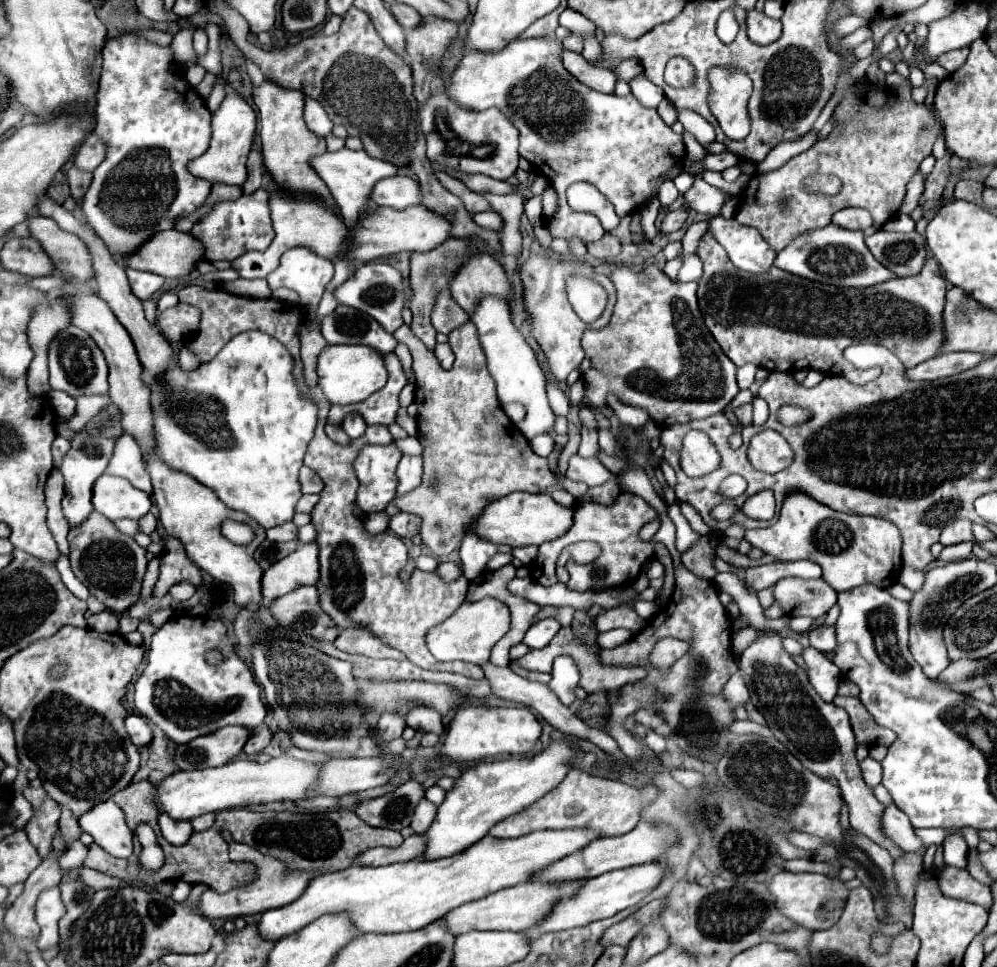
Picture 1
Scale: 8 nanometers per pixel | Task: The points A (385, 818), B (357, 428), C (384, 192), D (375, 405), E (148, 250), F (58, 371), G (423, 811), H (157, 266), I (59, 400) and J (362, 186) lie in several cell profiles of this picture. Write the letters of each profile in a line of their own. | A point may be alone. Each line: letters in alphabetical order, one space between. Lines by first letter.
A
B
C
D
E H
F
G
I
J

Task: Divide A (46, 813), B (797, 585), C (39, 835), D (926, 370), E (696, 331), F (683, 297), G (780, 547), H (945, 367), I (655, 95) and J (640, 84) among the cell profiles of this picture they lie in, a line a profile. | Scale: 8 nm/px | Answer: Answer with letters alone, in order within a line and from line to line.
A C
B
D H
E F
G
I J

